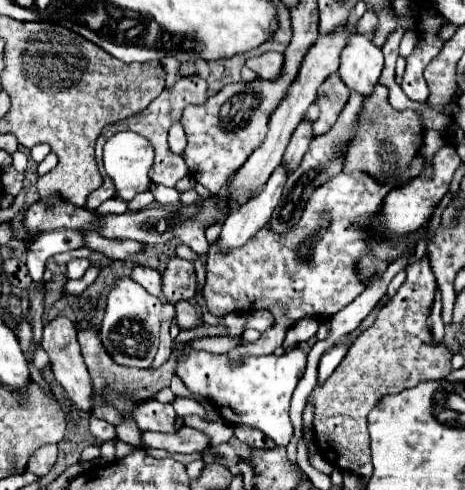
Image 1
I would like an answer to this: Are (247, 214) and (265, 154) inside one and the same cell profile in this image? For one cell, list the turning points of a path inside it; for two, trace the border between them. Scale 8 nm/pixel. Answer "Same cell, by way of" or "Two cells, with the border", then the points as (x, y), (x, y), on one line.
Two cells, with the border (230, 209), (240, 208), (244, 203), (247, 203), (251, 196), (261, 190), (268, 182), (270, 175), (283, 162)

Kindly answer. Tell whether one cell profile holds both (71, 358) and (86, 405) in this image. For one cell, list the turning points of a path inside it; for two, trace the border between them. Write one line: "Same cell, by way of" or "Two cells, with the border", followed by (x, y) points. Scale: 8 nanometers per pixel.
Same cell, by way of (84, 381)

